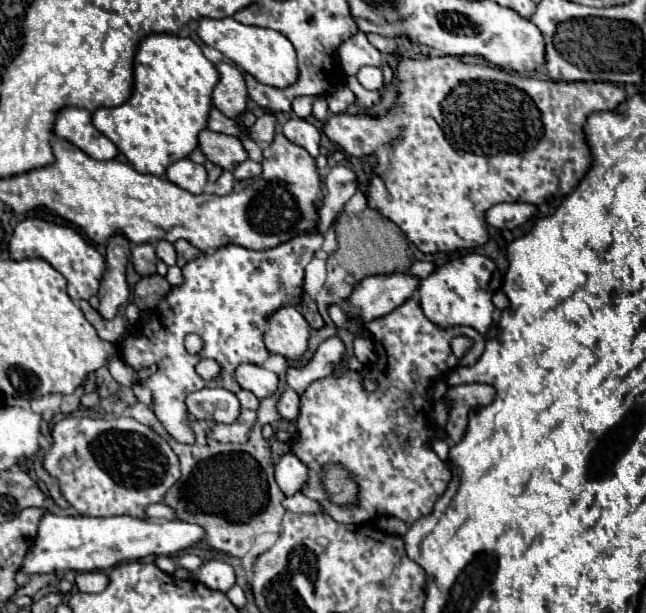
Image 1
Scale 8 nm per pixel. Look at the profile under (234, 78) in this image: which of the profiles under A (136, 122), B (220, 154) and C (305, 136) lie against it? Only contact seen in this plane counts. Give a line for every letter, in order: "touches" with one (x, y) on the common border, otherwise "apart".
A: touches (215, 85)
B: apart
C: apart

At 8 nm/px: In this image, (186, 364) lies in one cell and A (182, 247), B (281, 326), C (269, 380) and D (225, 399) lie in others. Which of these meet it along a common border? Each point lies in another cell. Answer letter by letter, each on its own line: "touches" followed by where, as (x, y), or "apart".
A: touches (192, 260)
B: touches (266, 323)
C: touches (240, 364)
D: touches (202, 388)

